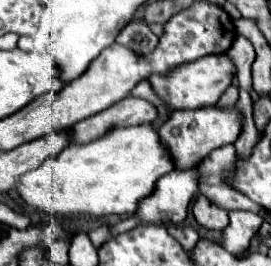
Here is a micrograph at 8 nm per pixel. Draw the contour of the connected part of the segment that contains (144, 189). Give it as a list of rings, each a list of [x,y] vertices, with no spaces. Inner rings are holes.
[[[152,123],[134,125],[112,129],[104,137],[84,145],[68,145],[56,157],[46,159],[38,169],[22,175],[16,183],[16,191],[28,207],[54,217],[130,215],[138,201],[154,191],[156,181],[172,169],[172,159]]]

